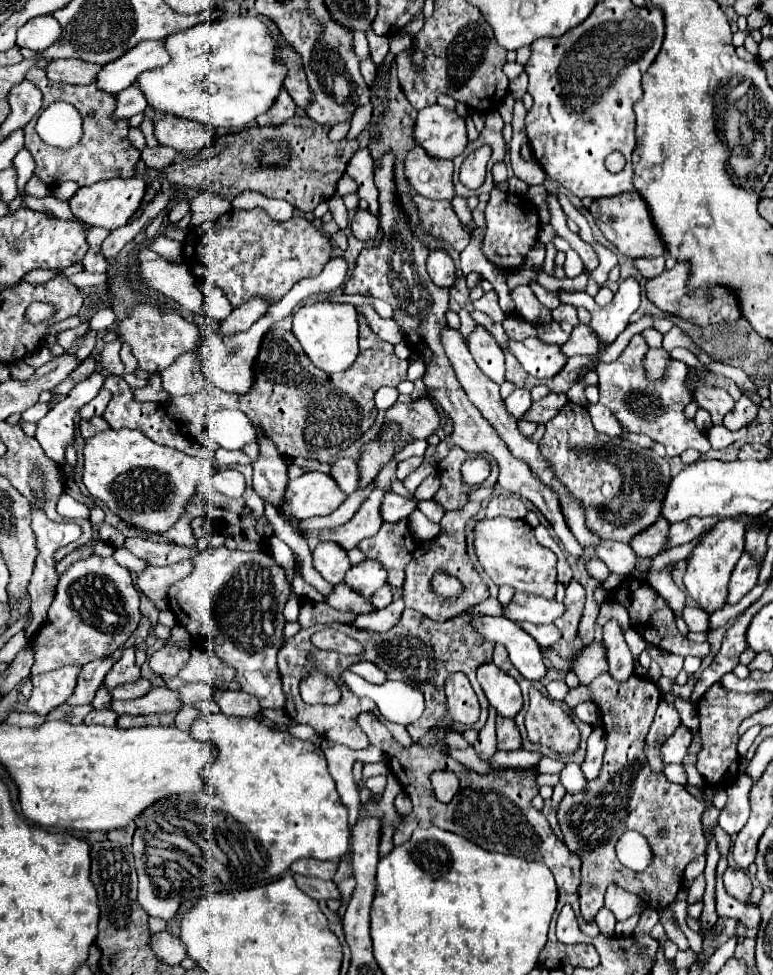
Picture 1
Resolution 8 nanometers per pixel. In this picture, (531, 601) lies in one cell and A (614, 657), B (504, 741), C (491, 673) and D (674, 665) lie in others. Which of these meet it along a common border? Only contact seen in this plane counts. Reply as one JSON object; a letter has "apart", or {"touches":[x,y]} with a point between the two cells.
{"A":"apart","B":"apart","C":"apart","D":"apart"}

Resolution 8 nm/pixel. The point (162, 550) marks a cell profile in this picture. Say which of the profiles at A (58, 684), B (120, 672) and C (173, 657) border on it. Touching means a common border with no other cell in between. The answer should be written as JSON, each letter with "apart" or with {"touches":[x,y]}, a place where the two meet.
{"A":"apart","B":"apart","C":"apart"}

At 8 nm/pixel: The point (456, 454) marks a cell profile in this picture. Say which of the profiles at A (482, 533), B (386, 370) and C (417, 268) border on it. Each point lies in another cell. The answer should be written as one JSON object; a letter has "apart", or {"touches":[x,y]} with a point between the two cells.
{"A":"apart","B":"apart","C":{"touches":[463,449]}}

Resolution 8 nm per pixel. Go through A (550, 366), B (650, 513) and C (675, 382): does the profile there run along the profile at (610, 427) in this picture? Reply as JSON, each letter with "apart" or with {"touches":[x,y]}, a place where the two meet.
{"A":"apart","B":{"touches":[596,429]},"C":{"touches":[613,415]}}

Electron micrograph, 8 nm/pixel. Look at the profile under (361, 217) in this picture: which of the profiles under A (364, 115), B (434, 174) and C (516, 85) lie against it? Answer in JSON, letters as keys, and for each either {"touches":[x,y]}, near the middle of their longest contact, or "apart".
{"A":"apart","B":"apart","C":"apart"}

